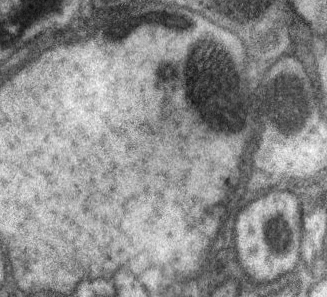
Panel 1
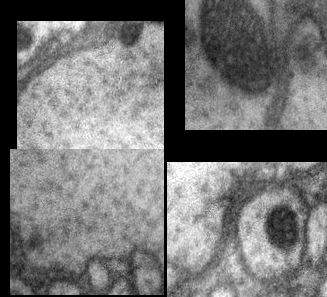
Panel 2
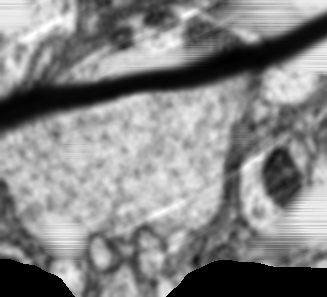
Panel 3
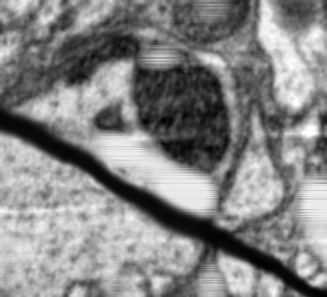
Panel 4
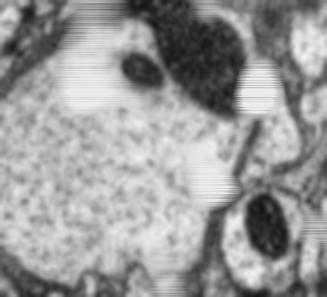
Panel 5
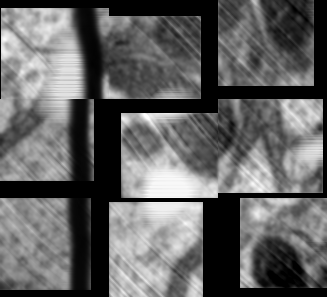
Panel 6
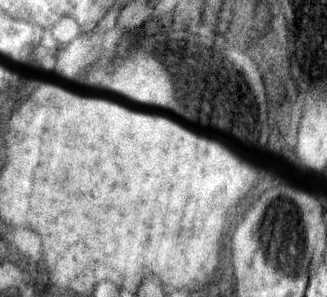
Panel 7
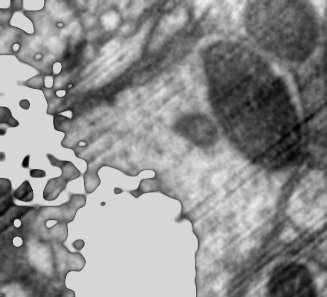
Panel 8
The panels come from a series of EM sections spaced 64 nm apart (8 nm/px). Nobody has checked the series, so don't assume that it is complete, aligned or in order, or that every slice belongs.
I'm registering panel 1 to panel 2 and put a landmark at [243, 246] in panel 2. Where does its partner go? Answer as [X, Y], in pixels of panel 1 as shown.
[238, 257]

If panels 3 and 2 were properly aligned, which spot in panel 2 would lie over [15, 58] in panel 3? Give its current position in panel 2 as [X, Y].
[22, 47]

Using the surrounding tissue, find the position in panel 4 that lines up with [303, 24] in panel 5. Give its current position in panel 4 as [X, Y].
[287, 73]

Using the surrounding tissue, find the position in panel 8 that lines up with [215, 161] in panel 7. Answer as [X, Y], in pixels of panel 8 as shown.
[229, 213]

